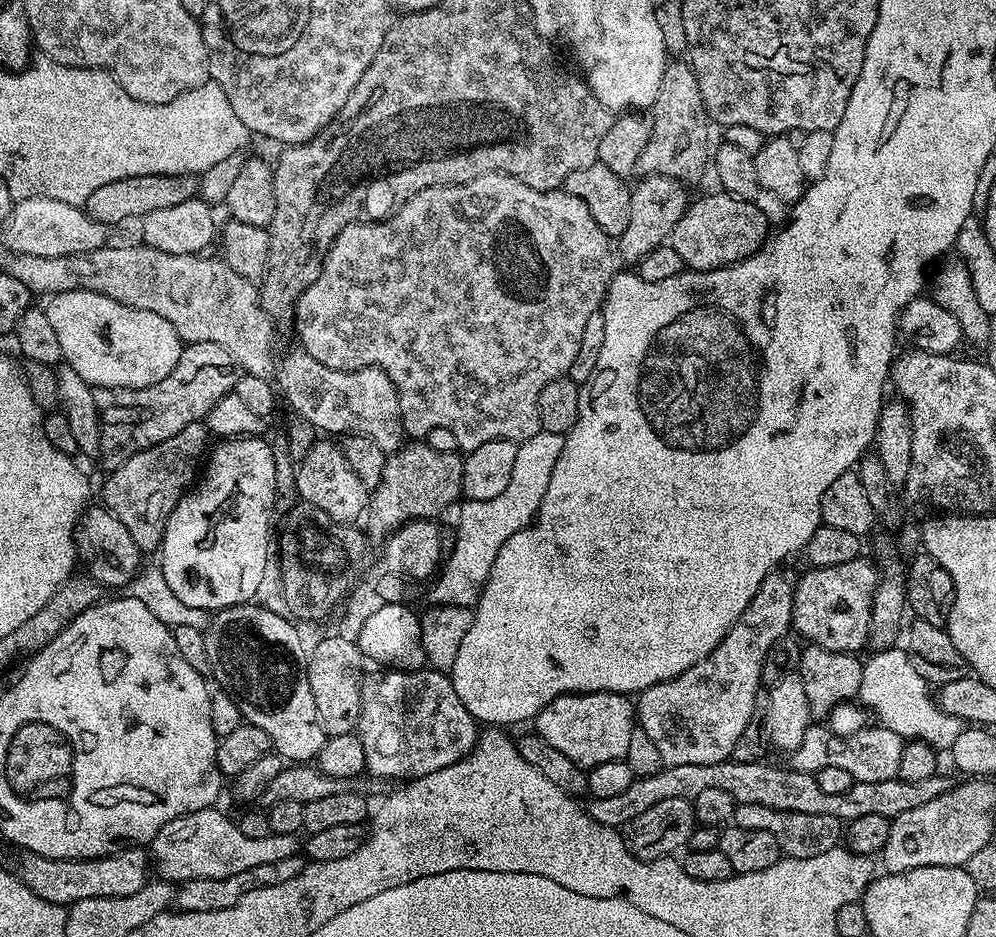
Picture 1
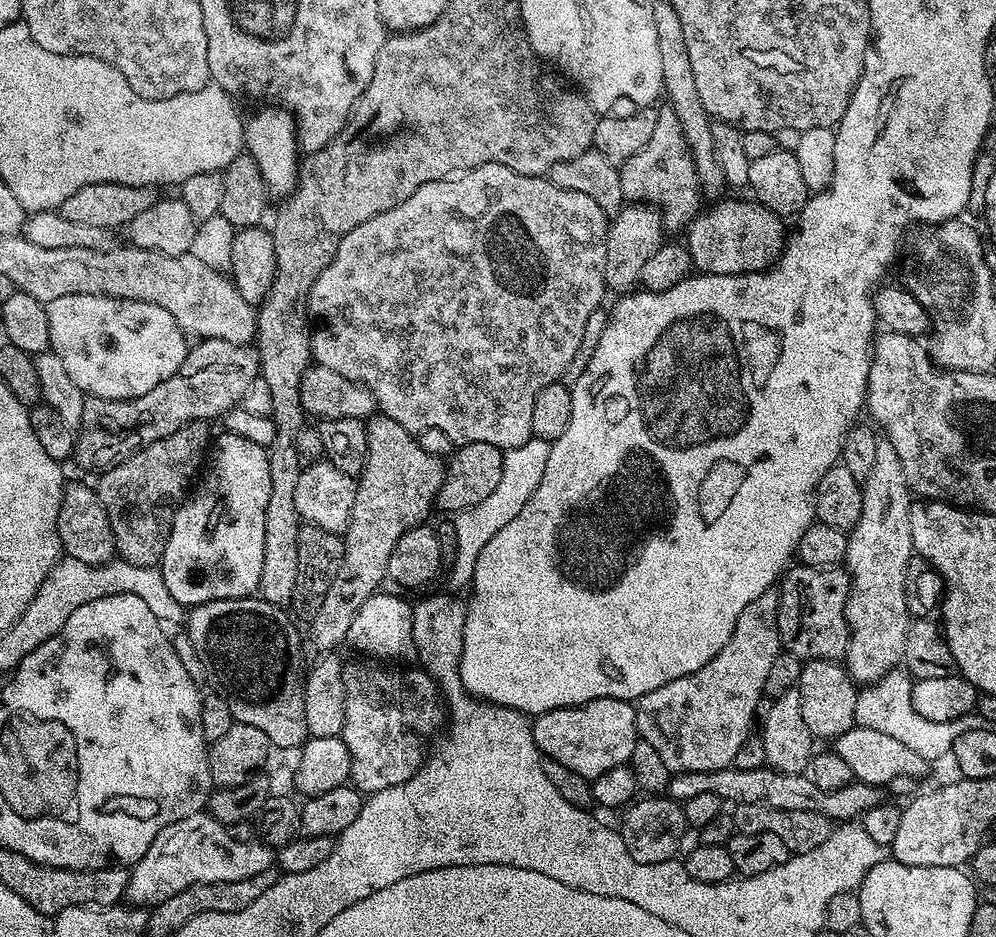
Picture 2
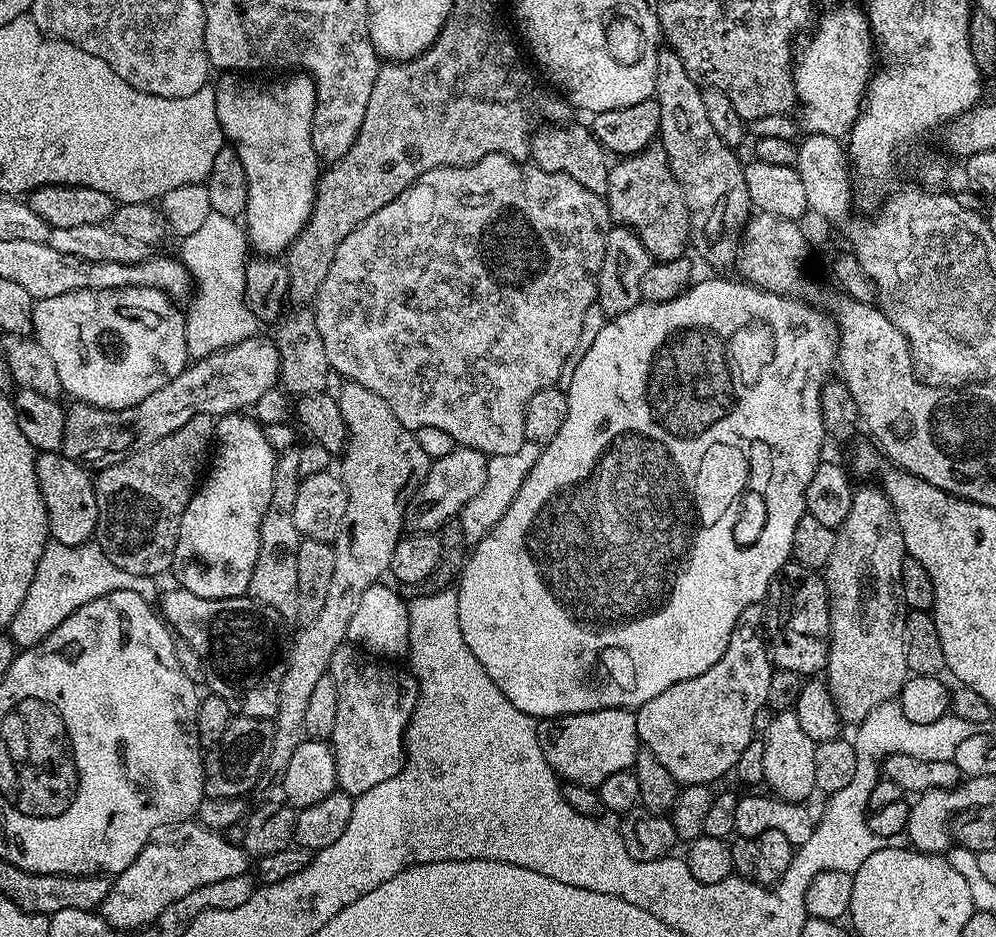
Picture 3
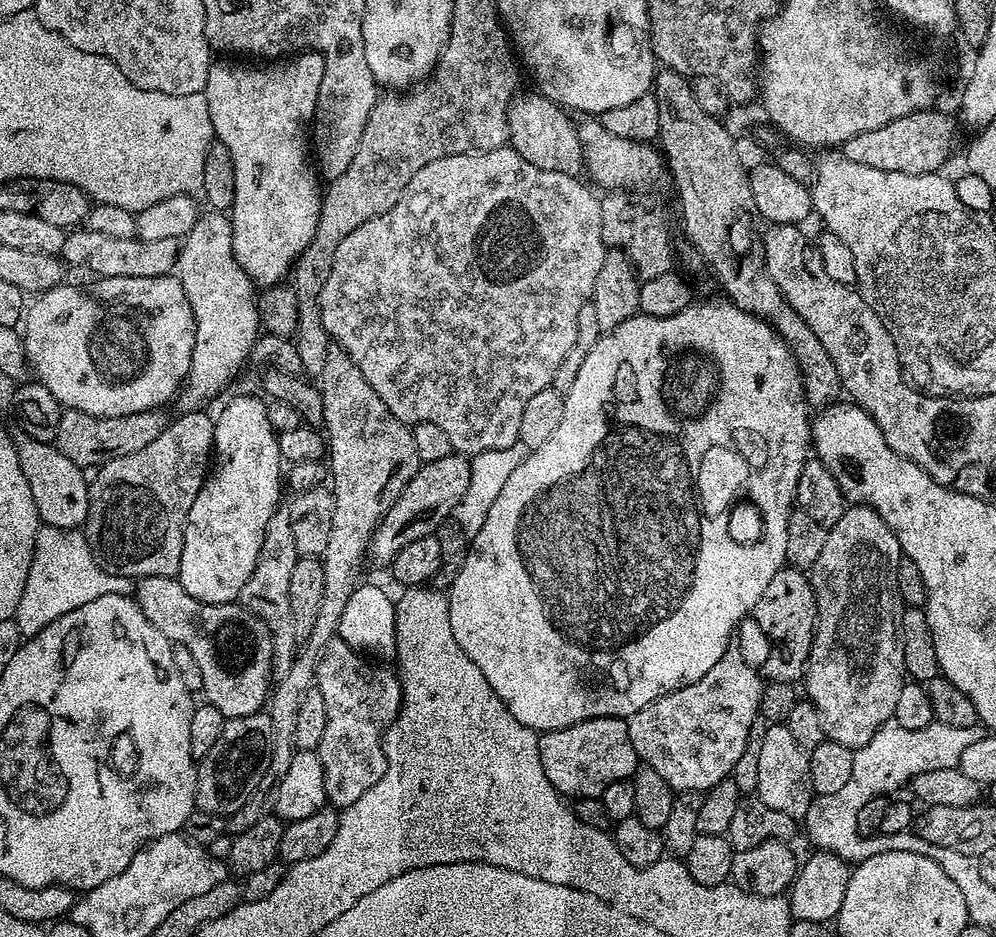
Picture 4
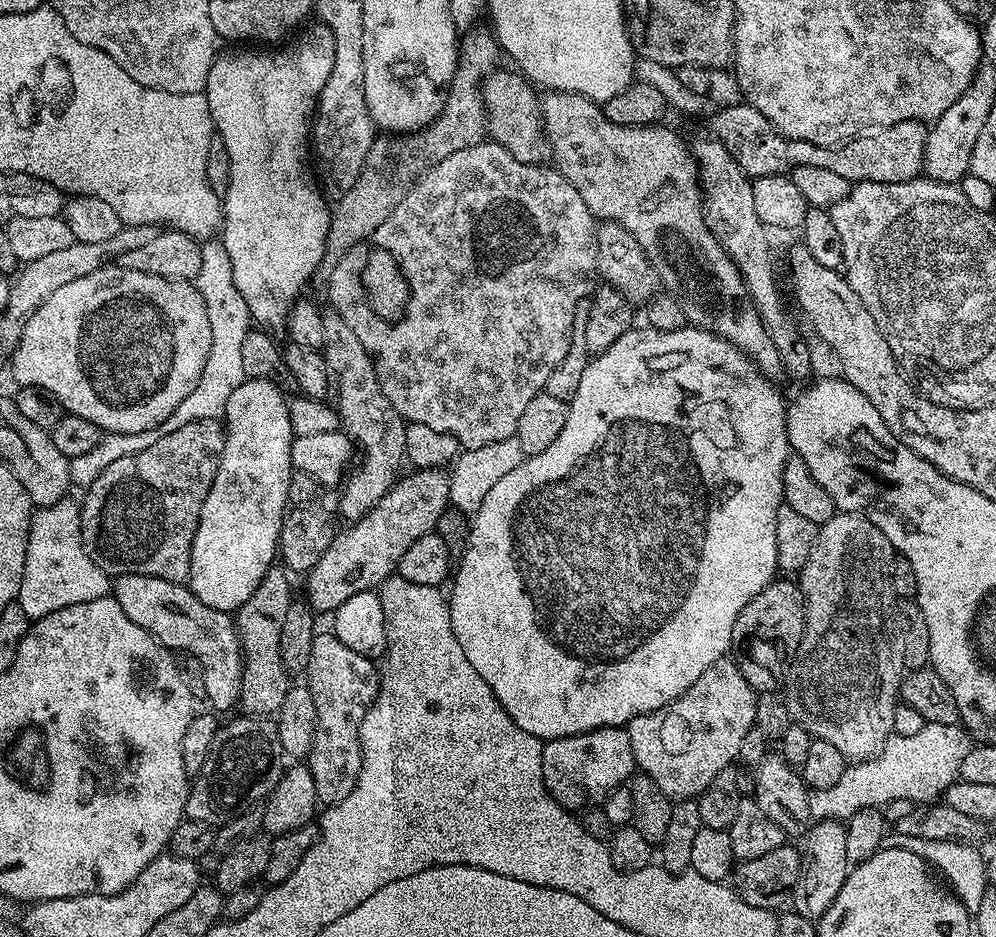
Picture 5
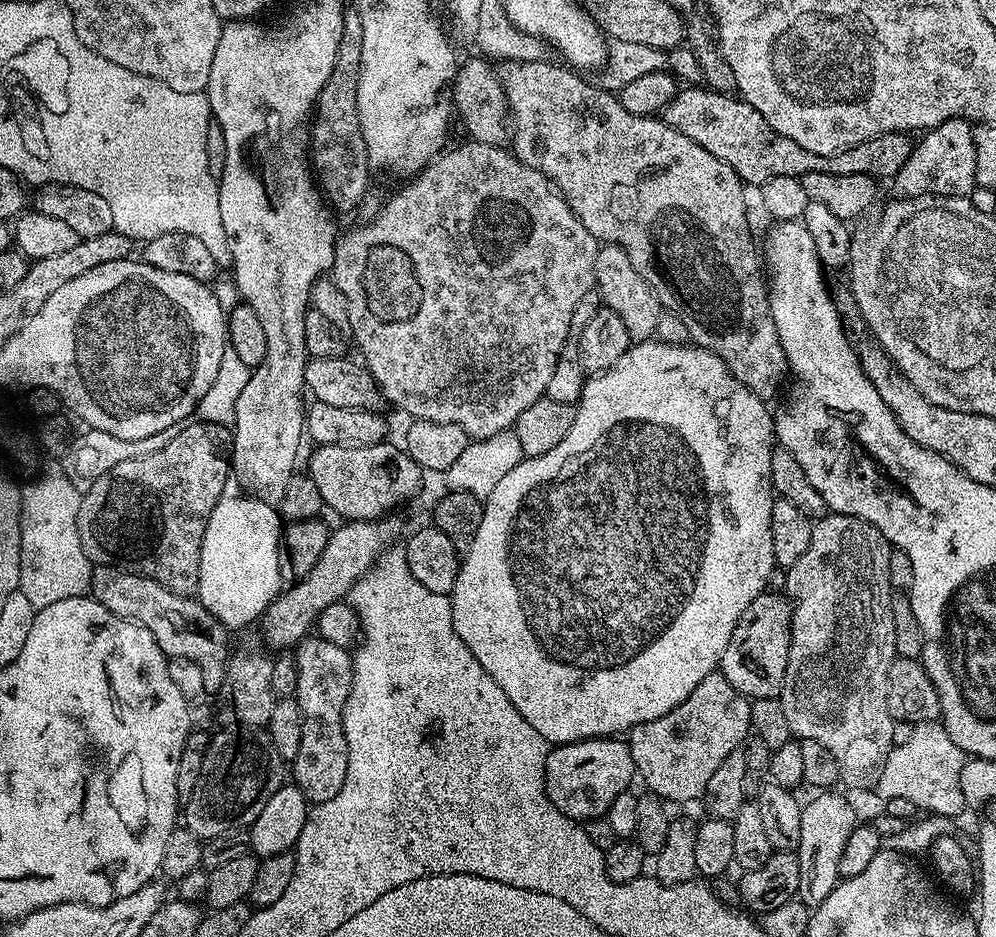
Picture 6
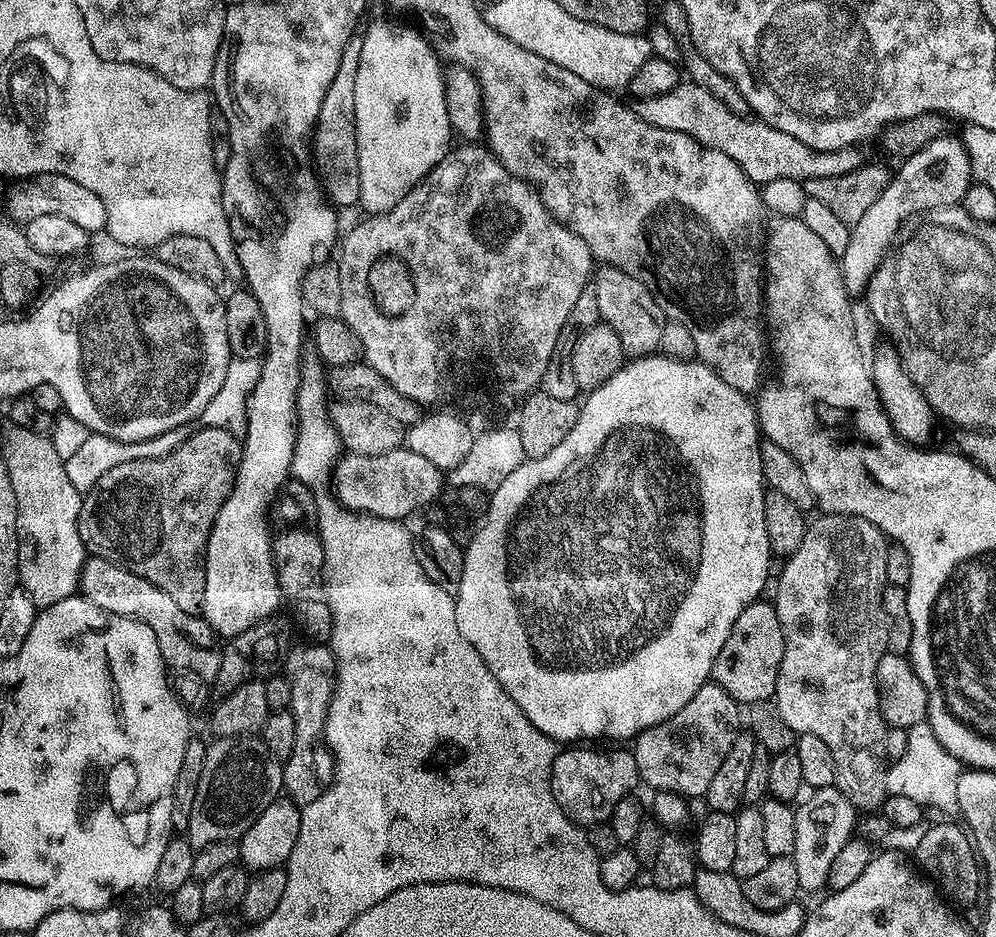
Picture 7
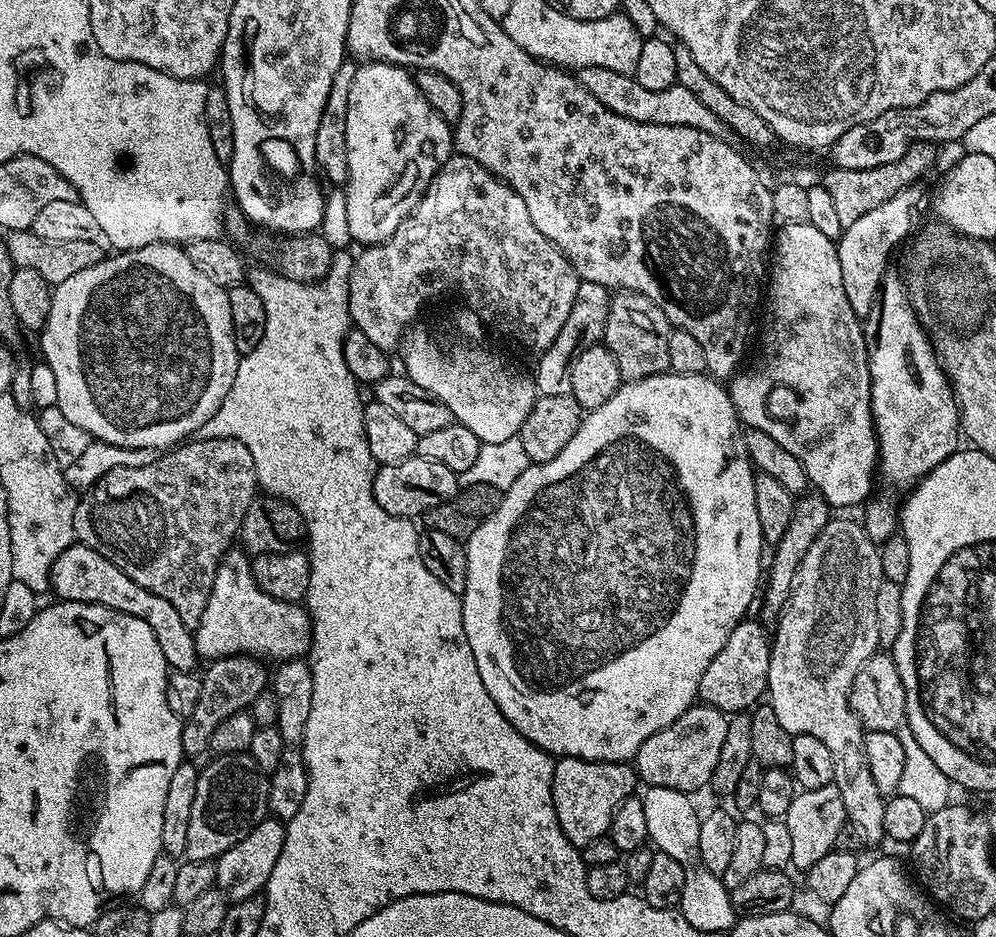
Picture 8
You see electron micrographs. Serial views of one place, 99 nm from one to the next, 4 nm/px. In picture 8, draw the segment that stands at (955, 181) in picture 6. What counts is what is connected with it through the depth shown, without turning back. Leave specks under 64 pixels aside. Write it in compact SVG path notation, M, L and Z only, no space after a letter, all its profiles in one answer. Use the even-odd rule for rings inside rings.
M920 186L906 187L894 194L894 198L882 202L882 206L862 214L858 222L850 222L850 226L840 233L836 253L838 266L842 266L842 290L846 290L846 298L850 298L850 310L854 310L856 316L867 318L870 310L877 307L880 290L889 271L888 259L900 239L908 231L913 231L912 215L915 214L923 196L924 192Z

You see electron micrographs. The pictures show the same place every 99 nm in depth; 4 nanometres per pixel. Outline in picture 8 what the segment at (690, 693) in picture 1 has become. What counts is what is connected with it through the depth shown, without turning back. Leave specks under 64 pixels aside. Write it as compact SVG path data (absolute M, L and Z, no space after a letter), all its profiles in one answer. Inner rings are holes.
M703 702L693 703L670 726L650 734L634 757L636 775L656 790L696 794L699 788L707 789L712 783L714 766L722 754L722 742L726 739L728 716L714 706Z

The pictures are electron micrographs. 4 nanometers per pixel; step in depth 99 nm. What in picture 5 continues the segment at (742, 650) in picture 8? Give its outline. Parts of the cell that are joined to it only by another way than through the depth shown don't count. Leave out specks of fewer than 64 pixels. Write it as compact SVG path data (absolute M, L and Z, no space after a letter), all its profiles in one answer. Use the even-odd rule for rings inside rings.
M792 578L773 579L736 615L733 637L748 643L748 660L739 661L740 673L757 693L774 692L783 685L790 663L789 650L799 644L803 629L804 595L799 583Z

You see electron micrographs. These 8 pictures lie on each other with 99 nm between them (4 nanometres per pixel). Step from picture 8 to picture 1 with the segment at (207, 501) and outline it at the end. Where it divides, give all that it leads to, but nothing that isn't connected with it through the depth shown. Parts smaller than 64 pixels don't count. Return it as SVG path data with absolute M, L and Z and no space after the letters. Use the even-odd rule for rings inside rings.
M207 423L182 426L182 430L166 438L166 442L151 444L132 455L120 468L107 473L103 507L116 515L122 526L126 526L130 538L134 538L134 546L138 546L141 553L155 553L164 541L166 522L174 506L178 506L178 502L197 483L202 461L210 448L208 440Z

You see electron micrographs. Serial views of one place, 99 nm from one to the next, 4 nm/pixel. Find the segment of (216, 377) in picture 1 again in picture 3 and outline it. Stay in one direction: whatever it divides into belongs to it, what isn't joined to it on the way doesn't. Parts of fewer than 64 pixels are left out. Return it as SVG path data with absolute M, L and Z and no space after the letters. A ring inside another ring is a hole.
M255 334L248 340L240 341L234 346L222 349L220 352L200 359L193 359L188 367L184 368L171 380L162 386L162 390L154 390L150 398L142 398L129 408L122 410L110 410L109 408L99 408L79 402L72 402L64 409L64 447L62 449L65 456L69 456L74 462L83 464L89 470L99 470L108 468L111 464L122 462L130 454L142 450L142 446L150 446L150 442L158 442L158 438L166 438L182 422L190 422L198 414L206 414L213 418L225 416L228 412L239 412L249 407L250 401L254 402L266 390L270 390L280 379L280 352L276 348L275 339Z

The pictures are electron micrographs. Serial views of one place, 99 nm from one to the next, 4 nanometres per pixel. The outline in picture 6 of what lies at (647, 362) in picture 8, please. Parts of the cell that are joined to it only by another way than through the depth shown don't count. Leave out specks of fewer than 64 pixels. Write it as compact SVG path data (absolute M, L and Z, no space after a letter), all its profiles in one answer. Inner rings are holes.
M601 243L597 247L596 283L594 288L600 294L603 307L614 310L614 314L618 314L618 318L622 318L622 322L626 325L626 330L633 342L650 340L655 337L658 318L662 311L660 299L656 297L656 291L652 289L650 282L646 282L646 278L642 278L642 274L638 274L638 270L634 270L634 262L630 262L630 254L626 254L626 250L622 246Z

